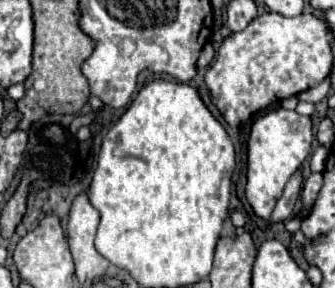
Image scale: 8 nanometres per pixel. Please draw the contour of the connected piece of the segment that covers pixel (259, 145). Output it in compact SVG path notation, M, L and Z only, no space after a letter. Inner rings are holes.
M276 108L262 116L258 116L250 128L248 138L248 184L246 184L246 198L252 210L268 220L276 200L282 196L284 184L296 172L296 168L304 162L310 154L312 144L312 120L310 116L300 116L294 110Z

